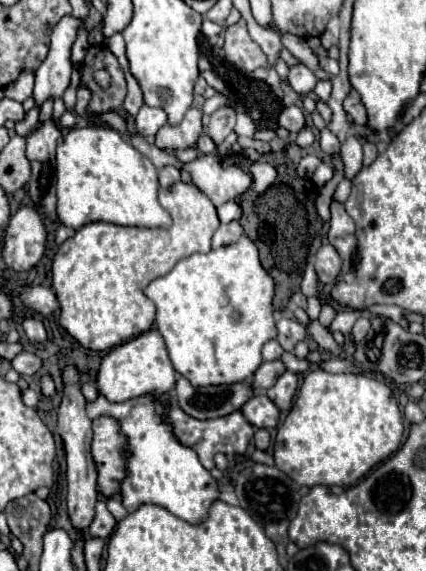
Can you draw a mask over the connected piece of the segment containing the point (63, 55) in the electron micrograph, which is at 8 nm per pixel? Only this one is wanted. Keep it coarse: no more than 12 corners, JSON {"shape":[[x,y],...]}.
{"shape":[[63,17],[35,71],[33,99],[61,99],[71,79],[79,19]]}

